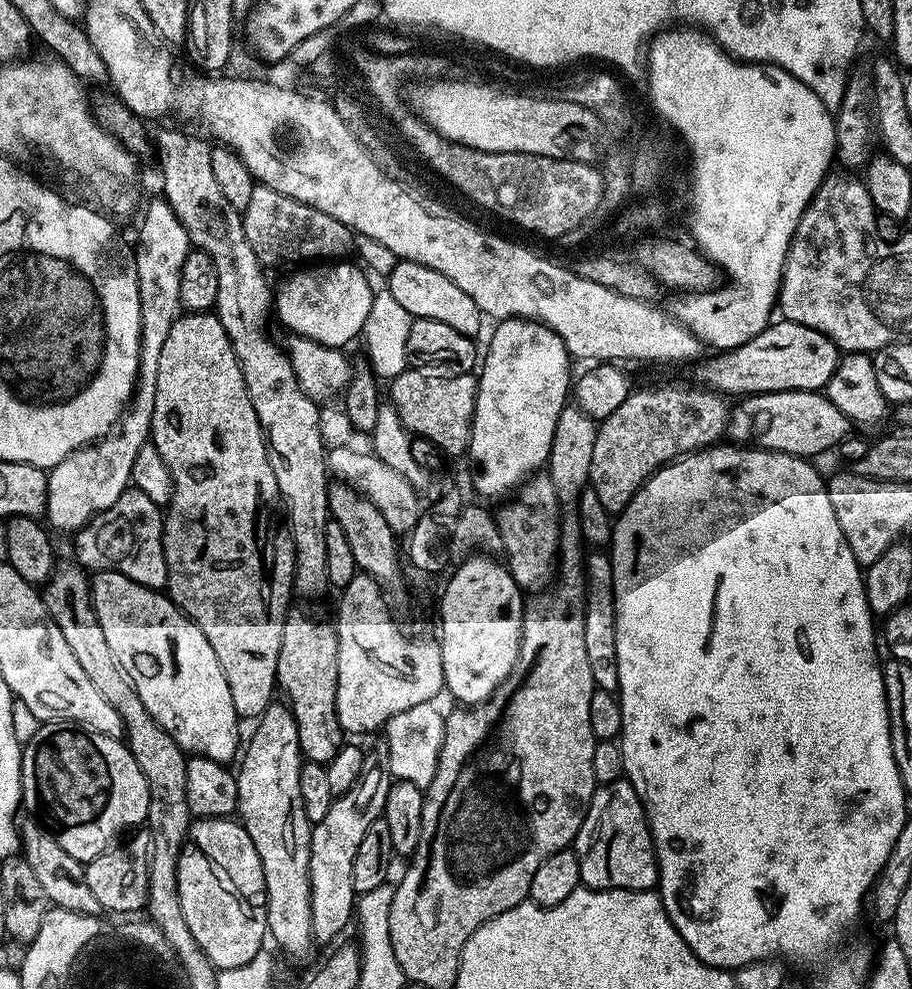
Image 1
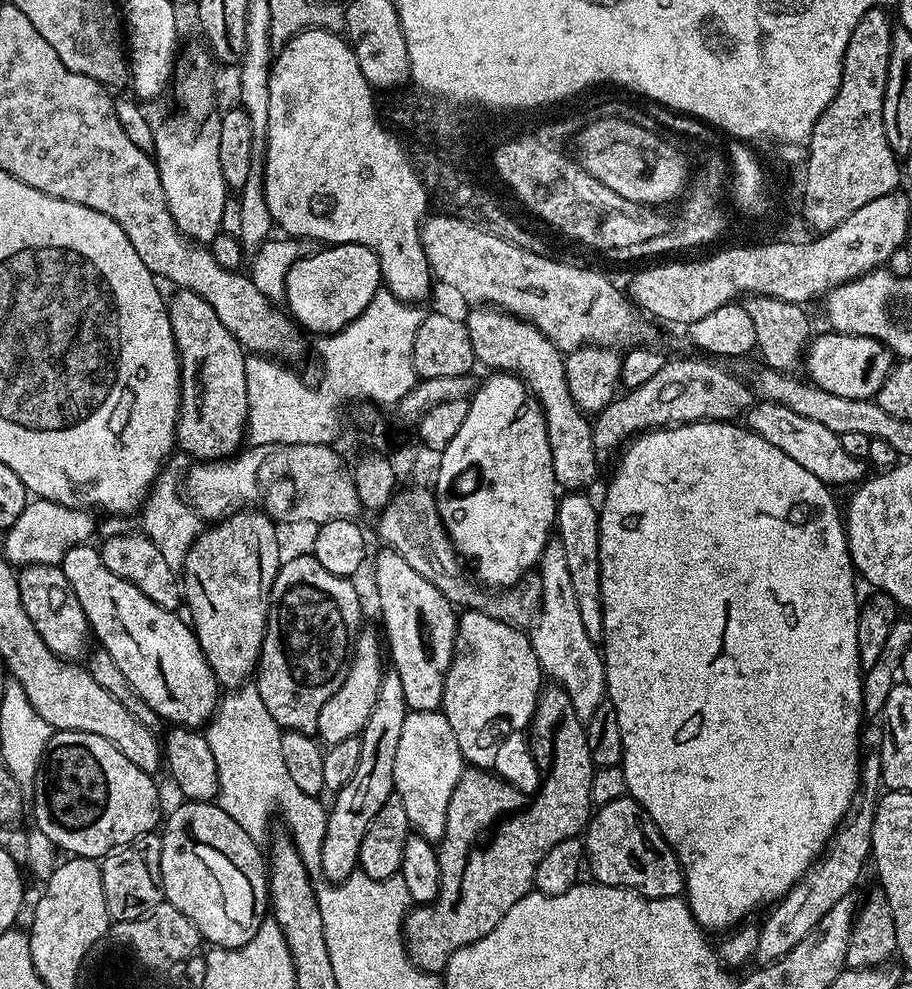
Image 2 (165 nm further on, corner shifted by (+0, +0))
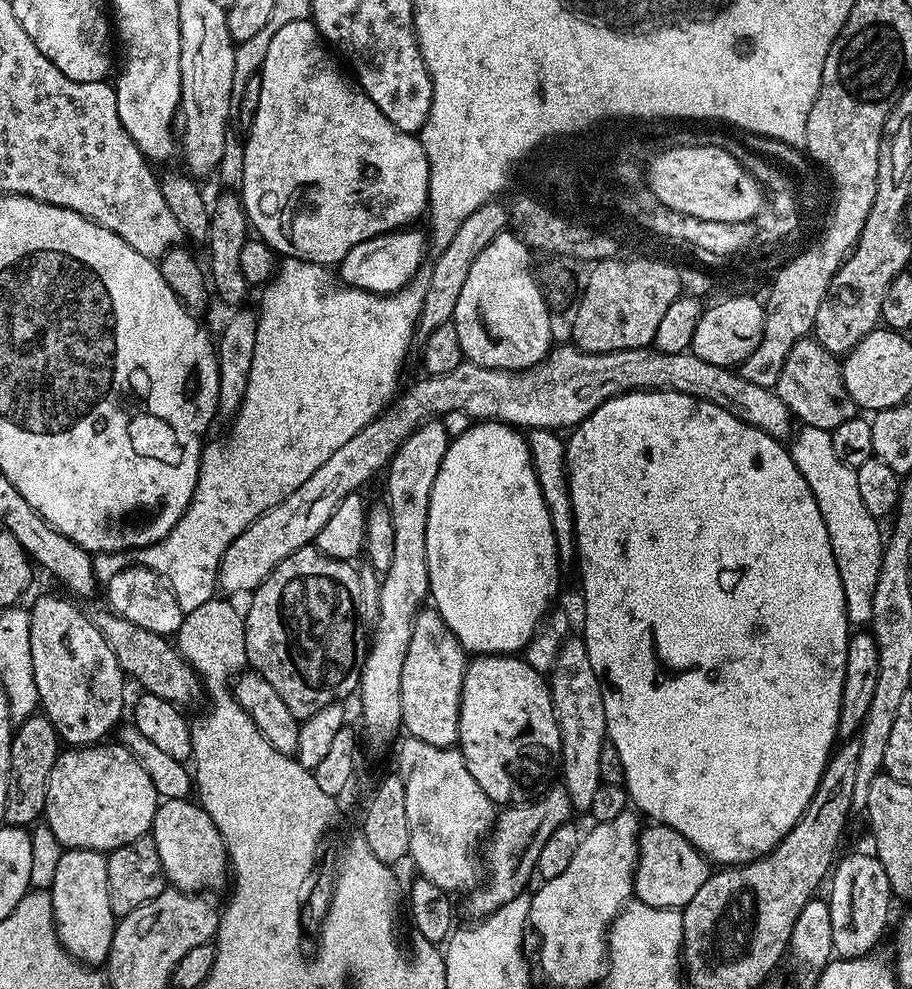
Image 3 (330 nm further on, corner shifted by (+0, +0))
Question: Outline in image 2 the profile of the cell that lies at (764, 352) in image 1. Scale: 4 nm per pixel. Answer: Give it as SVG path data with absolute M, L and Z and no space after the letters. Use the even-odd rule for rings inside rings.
M825 330L821 336L813 335L802 361L807 379L838 398L871 400L886 382L894 363L894 354L885 344L869 336L851 336L845 332Z

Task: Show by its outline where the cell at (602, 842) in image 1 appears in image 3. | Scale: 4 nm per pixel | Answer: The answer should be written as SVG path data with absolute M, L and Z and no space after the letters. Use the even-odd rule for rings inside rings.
M655 822L641 827L636 873L632 879L632 890L639 903L682 910L690 902L690 898L698 894L702 882L706 882L709 875L709 861L704 859L703 854L689 840L682 838L678 830Z

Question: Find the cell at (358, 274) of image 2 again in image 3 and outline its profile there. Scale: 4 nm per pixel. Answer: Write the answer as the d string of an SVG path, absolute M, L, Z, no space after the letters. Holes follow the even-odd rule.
M412 230L383 232L380 236L370 238L348 249L348 253L338 265L339 279L349 288L377 292L379 296L387 296L389 292L397 292L405 288L421 271L420 263L424 260L424 244L426 248L425 233L423 236L420 232L408 231Z

